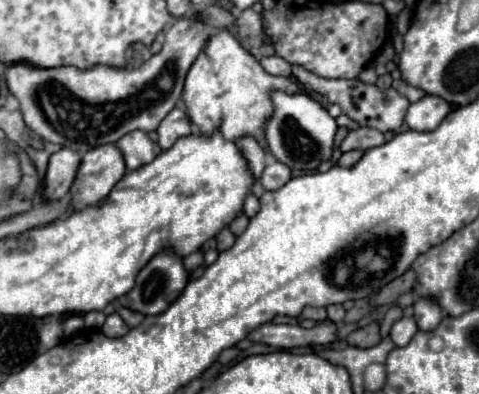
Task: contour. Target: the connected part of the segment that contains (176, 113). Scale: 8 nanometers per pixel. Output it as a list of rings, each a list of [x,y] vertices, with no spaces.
[[[173,109],[163,121],[161,125],[157,127],[157,133],[159,133],[159,147],[163,151],[167,151],[169,147],[173,147],[173,143],[181,137],[187,137],[191,135],[191,125],[189,125],[189,119],[187,115],[181,111],[181,109]]]

